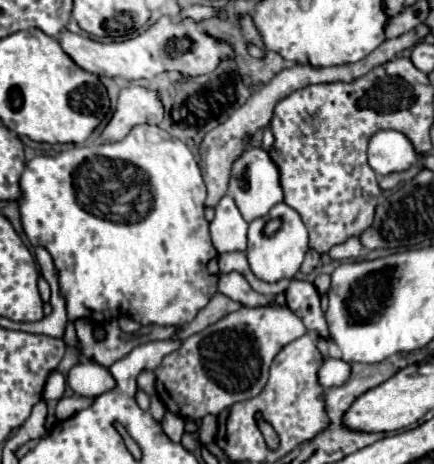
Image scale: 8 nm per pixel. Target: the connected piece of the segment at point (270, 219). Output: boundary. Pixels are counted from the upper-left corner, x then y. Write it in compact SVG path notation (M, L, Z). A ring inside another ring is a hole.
M280 202L266 216L254 220L248 228L248 262L252 272L264 282L278 282L282 278L294 278L308 252L308 230L294 208ZM278 220L278 224L274 224Z

